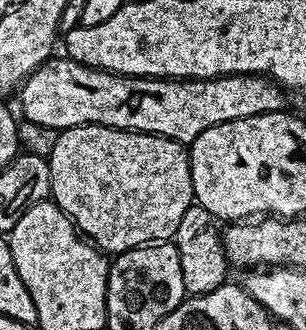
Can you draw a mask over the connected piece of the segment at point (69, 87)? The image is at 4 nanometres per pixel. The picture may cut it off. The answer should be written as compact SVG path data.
M53 58L24 81L19 89L20 104L24 107L23 119L38 122L57 130L77 128L80 124L101 124L130 132L148 132L151 136L168 136L171 140L191 142L215 124L234 122L238 118L250 118L267 112L279 112L285 107L286 92L281 85L267 75L220 76L217 80L174 80L151 76L118 76L88 68L67 58Z

